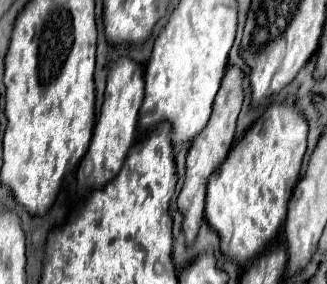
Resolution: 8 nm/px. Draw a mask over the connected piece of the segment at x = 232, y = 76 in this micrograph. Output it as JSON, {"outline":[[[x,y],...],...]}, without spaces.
{"outline":[[[230,65],[226,69],[224,79],[222,79],[220,91],[218,91],[218,95],[214,99],[212,117],[210,117],[208,125],[200,131],[200,135],[192,141],[190,151],[188,151],[188,157],[186,157],[186,179],[184,179],[182,191],[178,195],[178,209],[184,215],[182,229],[184,229],[184,235],[186,235],[186,243],[188,245],[194,241],[194,237],[196,237],[196,233],[200,229],[202,217],[204,217],[204,199],[206,199],[206,183],[208,183],[208,177],[222,163],[222,159],[226,159],[226,155],[228,155],[228,151],[232,147],[232,141],[234,141],[236,117],[240,113],[242,99],[244,99],[242,81],[244,81],[244,73],[238,67]]]}

